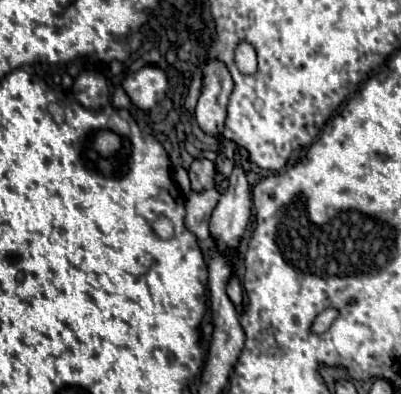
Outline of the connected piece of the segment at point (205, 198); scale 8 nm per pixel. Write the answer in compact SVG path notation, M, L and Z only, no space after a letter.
M203 189L203 191L191 191L185 203L187 209L187 217L185 223L187 227L199 237L199 239L209 239L209 219L211 219L211 211L215 209L219 201L219 193L215 189Z

